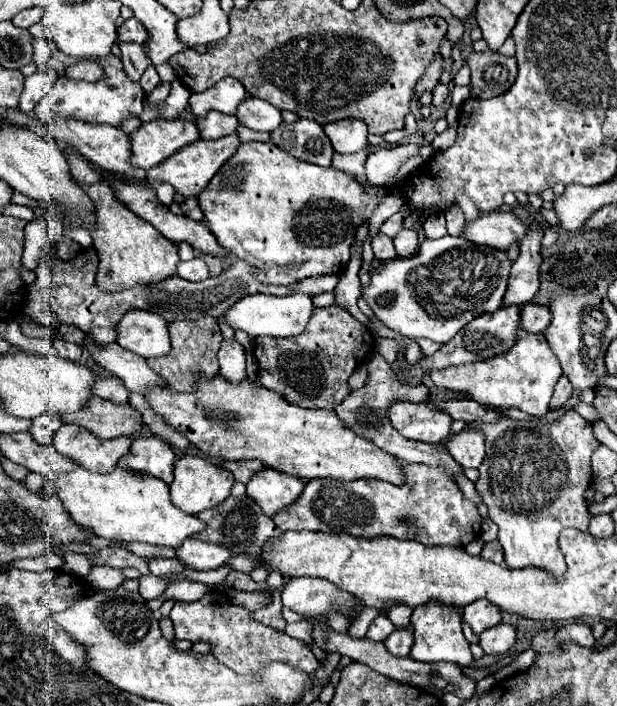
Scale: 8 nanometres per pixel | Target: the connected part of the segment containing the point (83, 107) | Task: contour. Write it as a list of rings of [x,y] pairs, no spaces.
[[[52,49],[48,67],[54,69],[58,73],[58,77],[56,77],[50,93],[45,95],[34,109],[35,115],[40,121],[46,123],[51,116],[58,115],[80,119],[84,123],[108,123],[108,125],[120,127],[126,119],[139,117],[143,112],[145,94],[142,87],[126,77],[126,73],[122,69],[122,61],[118,57],[108,55],[104,59],[96,59],[96,63],[102,65],[102,69],[104,69],[104,79],[94,81],[94,83],[68,79],[64,75],[64,69],[72,63],[74,63],[72,57],[66,57],[60,51]]]

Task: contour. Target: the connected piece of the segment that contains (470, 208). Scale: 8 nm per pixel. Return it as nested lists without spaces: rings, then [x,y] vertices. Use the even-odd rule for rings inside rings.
[[[462,191],[456,195],[457,204],[465,215],[466,223],[472,223],[476,217],[479,217],[479,211],[476,209],[474,203]]]

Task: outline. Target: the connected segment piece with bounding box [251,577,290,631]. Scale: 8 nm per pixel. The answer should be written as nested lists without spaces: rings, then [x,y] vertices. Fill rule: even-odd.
[[[283,577],[283,585],[272,592],[273,598],[271,603],[263,608],[251,612],[253,619],[263,623],[266,626],[270,626],[279,631],[284,631],[286,627],[286,621],[282,617],[282,601],[281,592],[286,583],[290,581],[290,577]]]

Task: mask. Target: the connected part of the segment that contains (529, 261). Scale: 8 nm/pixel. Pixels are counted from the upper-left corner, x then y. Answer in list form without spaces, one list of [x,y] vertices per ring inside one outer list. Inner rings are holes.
[[[534,225],[528,237],[520,243],[518,259],[512,263],[510,277],[508,277],[508,289],[502,299],[502,305],[526,305],[534,299],[538,293],[538,267],[542,263],[540,257],[540,243],[542,243],[543,230]]]

